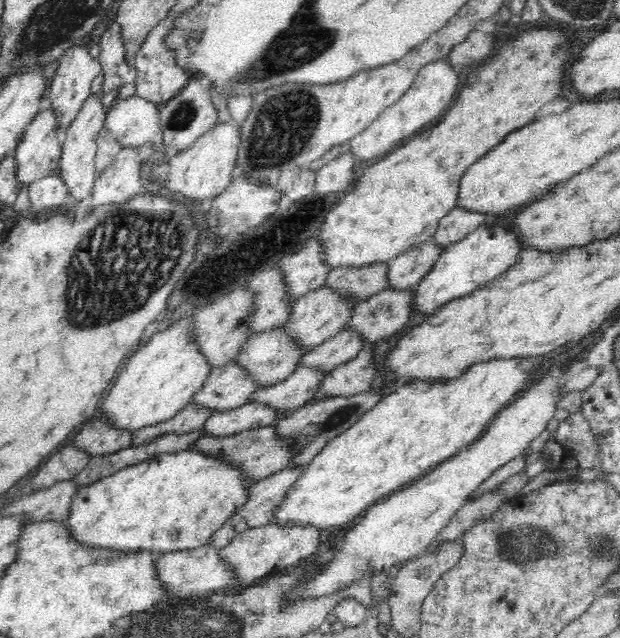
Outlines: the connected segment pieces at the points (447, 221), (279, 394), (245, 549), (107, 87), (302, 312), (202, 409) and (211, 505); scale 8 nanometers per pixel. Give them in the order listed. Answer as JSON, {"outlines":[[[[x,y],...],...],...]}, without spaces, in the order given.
{"outlines":[[[[458,206],[452,209],[442,221],[433,238],[444,246],[462,240],[472,230],[485,225],[488,220],[488,213],[483,210],[474,210],[465,206]]],[[[300,362],[286,378],[272,382],[272,385],[260,385],[252,400],[276,407],[280,411],[298,409],[318,394],[328,372],[330,370],[327,368]]],[[[272,522],[265,526],[250,528],[233,541],[222,547],[222,553],[238,570],[237,580],[252,582],[255,578],[277,576],[305,563],[323,549],[322,527],[314,523],[280,523]]],[[[114,21],[106,26],[106,30],[100,36],[97,61],[102,69],[102,86],[103,94],[108,94],[112,90],[116,90],[118,86],[132,83],[133,72],[132,65],[126,65],[122,55],[124,48],[122,39],[120,39],[120,29]]],[[[324,284],[320,288],[310,290],[300,297],[296,297],[292,313],[292,318],[284,326],[291,330],[299,342],[306,342],[307,346],[315,348],[329,338],[336,336],[341,330],[344,330],[355,316],[355,308],[362,301],[362,295],[355,292],[343,292],[339,288],[334,288],[329,284]]],[[[192,402],[183,410],[180,410],[173,418],[145,425],[135,432],[134,442],[144,442],[150,436],[158,436],[164,433],[186,433],[205,426],[205,423],[216,414],[216,409]]],[[[188,446],[185,450],[166,453],[152,456],[143,462],[120,468],[114,474],[101,478],[93,484],[82,486],[76,493],[72,503],[72,512],[68,517],[68,524],[72,527],[72,531],[76,532],[76,536],[83,539],[84,542],[92,542],[98,546],[114,546],[118,550],[120,548],[124,550],[142,550],[144,548],[154,550],[157,554],[166,553],[176,550],[193,549],[202,545],[208,545],[212,542],[214,534],[224,525],[228,520],[231,520],[236,516],[240,509],[247,504],[250,498],[250,485],[256,481],[254,474],[251,474],[250,470],[246,469],[247,464],[244,460],[232,459],[230,455],[224,455],[222,451],[200,451],[200,448]]]]}

